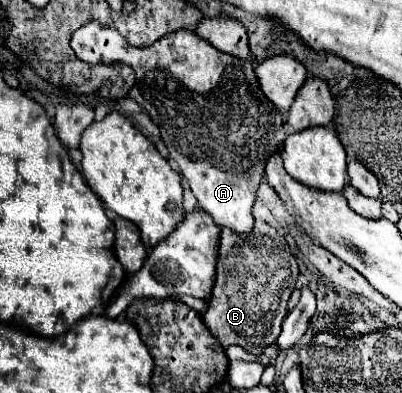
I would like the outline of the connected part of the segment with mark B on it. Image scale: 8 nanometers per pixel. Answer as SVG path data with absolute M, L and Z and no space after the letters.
M255 220L253 230L245 236L223 228L217 278L203 322L223 346L239 344L247 352L261 354L263 348L275 342L281 332L281 322L287 314L287 300L295 288L297 276L299 268L289 252L287 240L279 236L271 224Z

